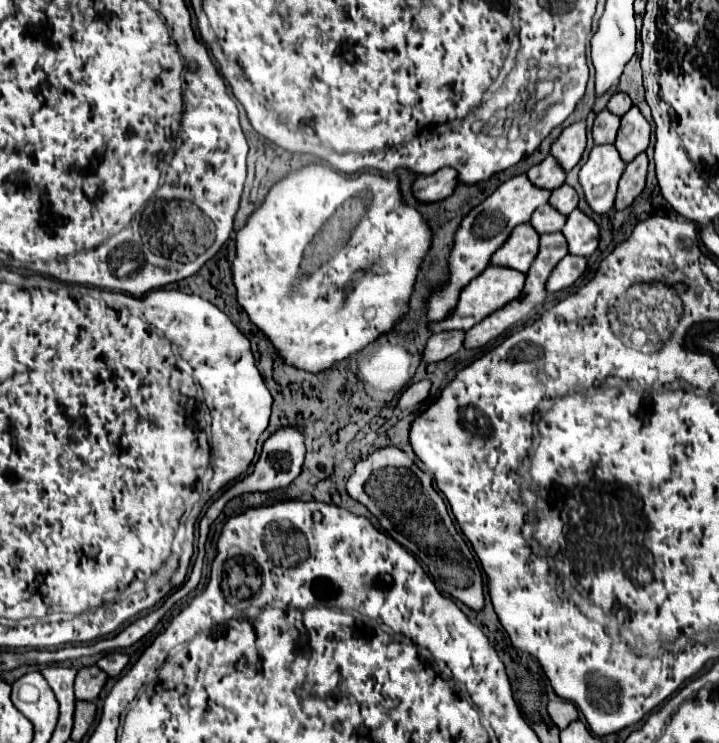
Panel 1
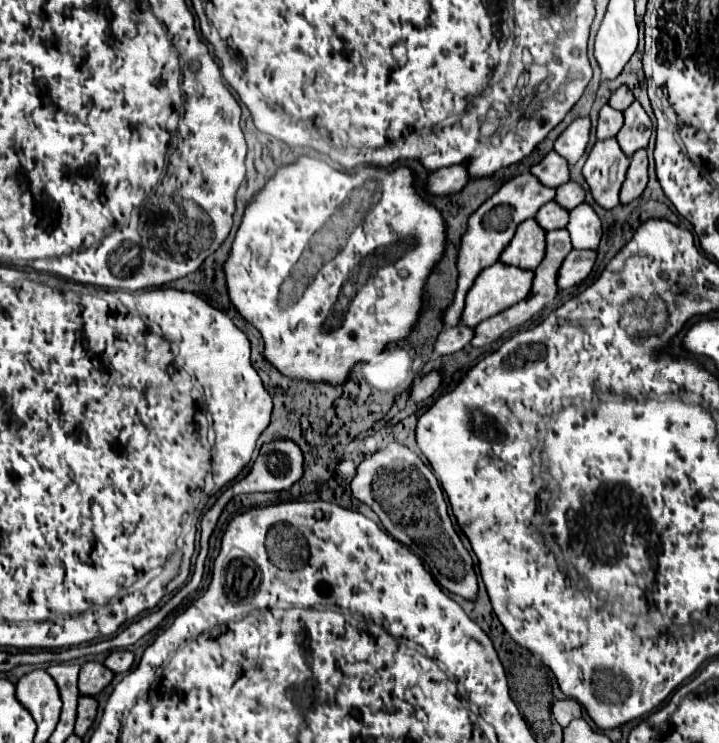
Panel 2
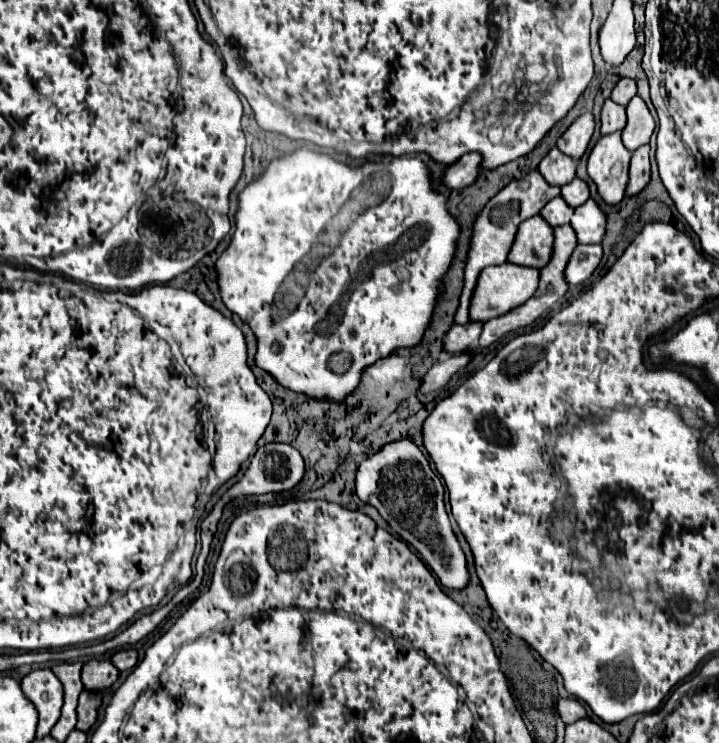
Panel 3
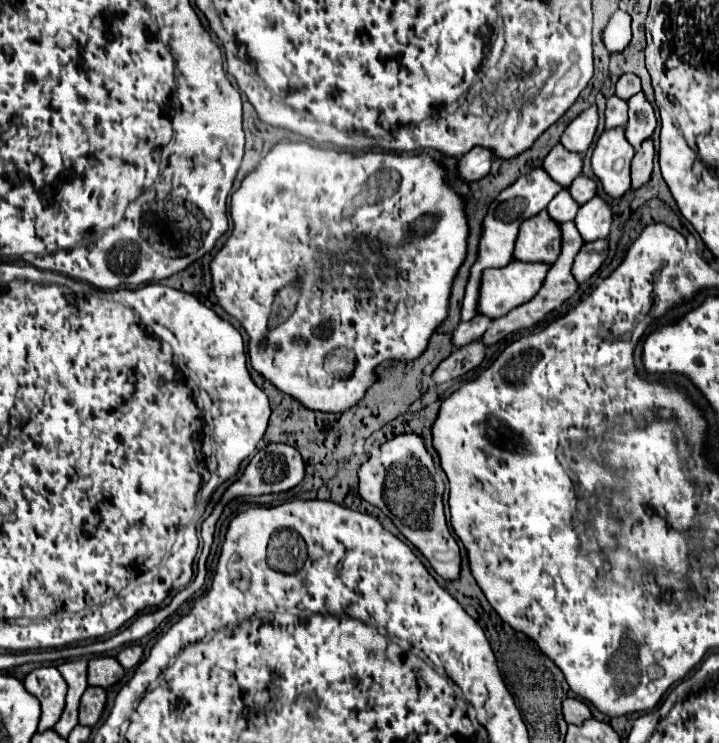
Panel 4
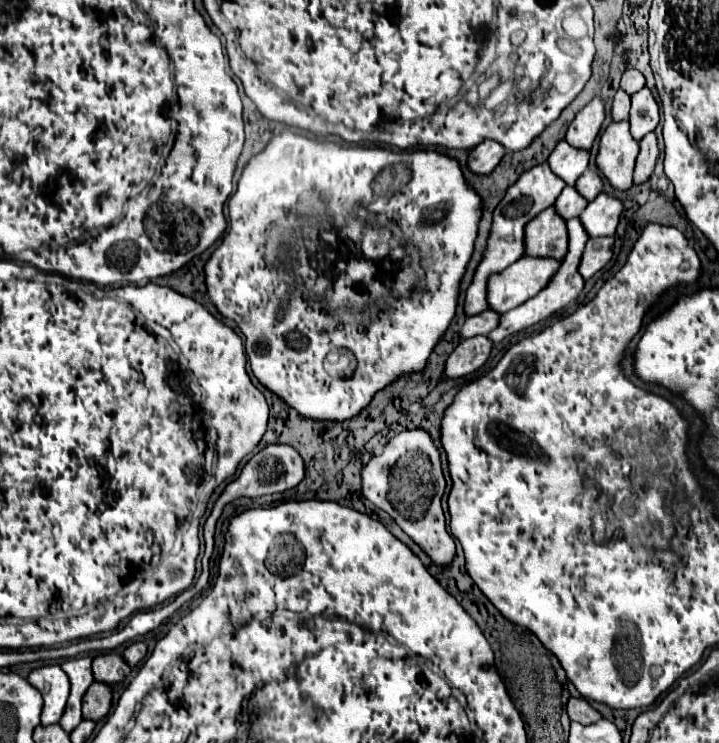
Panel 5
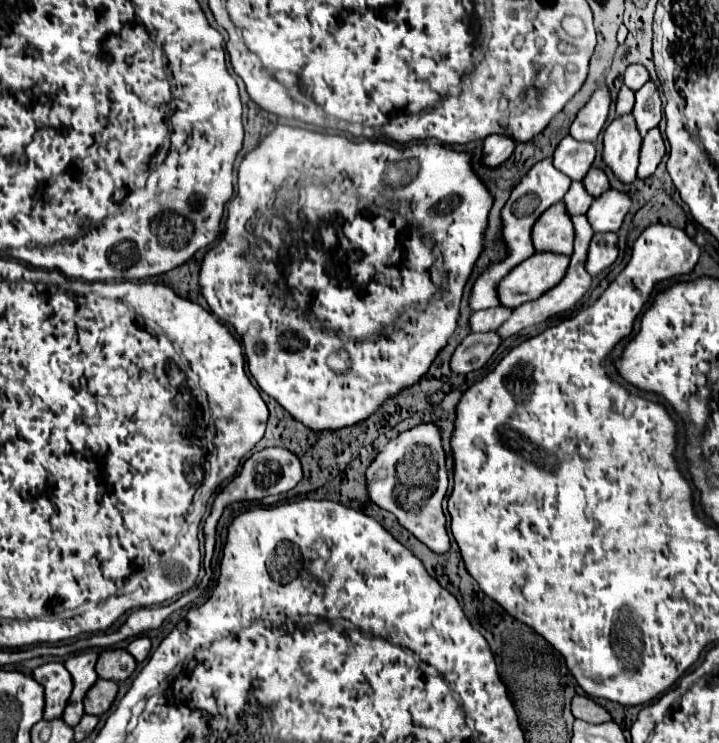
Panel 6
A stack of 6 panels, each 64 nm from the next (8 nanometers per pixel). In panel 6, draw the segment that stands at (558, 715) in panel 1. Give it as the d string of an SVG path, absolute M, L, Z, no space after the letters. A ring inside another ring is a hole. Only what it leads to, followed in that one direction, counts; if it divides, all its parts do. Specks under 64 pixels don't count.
M574 696L572 698L572 714L576 718L592 722L592 724L600 724L600 722L612 720L610 712L604 706L596 704L590 696Z

